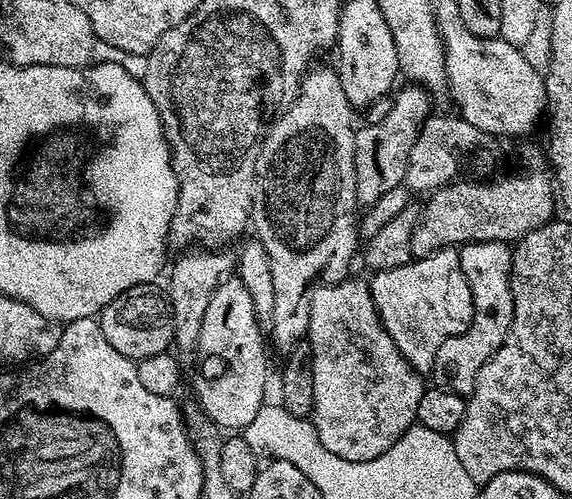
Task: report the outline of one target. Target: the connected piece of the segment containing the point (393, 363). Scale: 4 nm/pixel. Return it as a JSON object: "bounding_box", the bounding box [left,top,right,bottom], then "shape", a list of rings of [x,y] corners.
{"bounding_box":[306,279,424,461],"shape":[[[343,279],[337,281],[335,285],[326,285],[323,289],[316,290],[312,295],[312,311],[310,312],[310,322],[306,332],[306,337],[312,347],[312,391],[314,392],[312,420],[316,431],[320,435],[320,443],[324,443],[324,447],[328,447],[328,451],[332,451],[332,455],[340,455],[340,459],[348,459],[349,461],[367,461],[384,455],[384,451],[388,451],[388,447],[395,445],[410,430],[411,425],[417,422],[418,408],[420,407],[420,399],[424,388],[424,382],[422,382],[424,377],[400,353],[391,335],[382,326],[381,317],[373,303],[373,295],[370,294],[369,284],[366,281],[350,280]]]}

